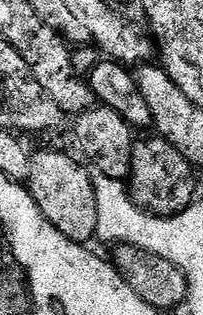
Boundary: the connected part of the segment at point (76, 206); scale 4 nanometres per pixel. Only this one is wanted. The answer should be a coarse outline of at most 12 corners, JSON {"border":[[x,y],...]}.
{"border":[[35,151],[26,185],[62,236],[96,238],[91,173]]}

